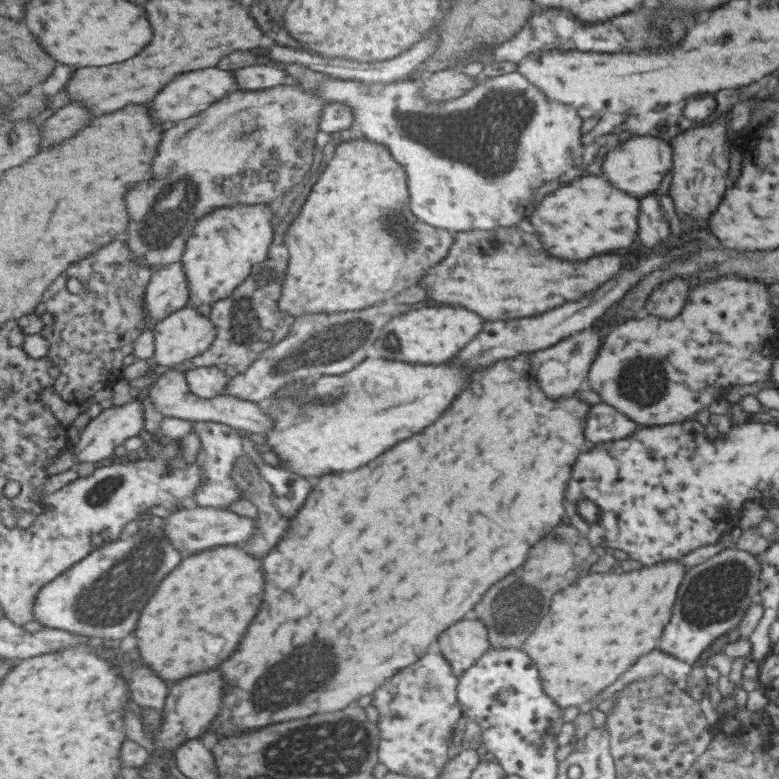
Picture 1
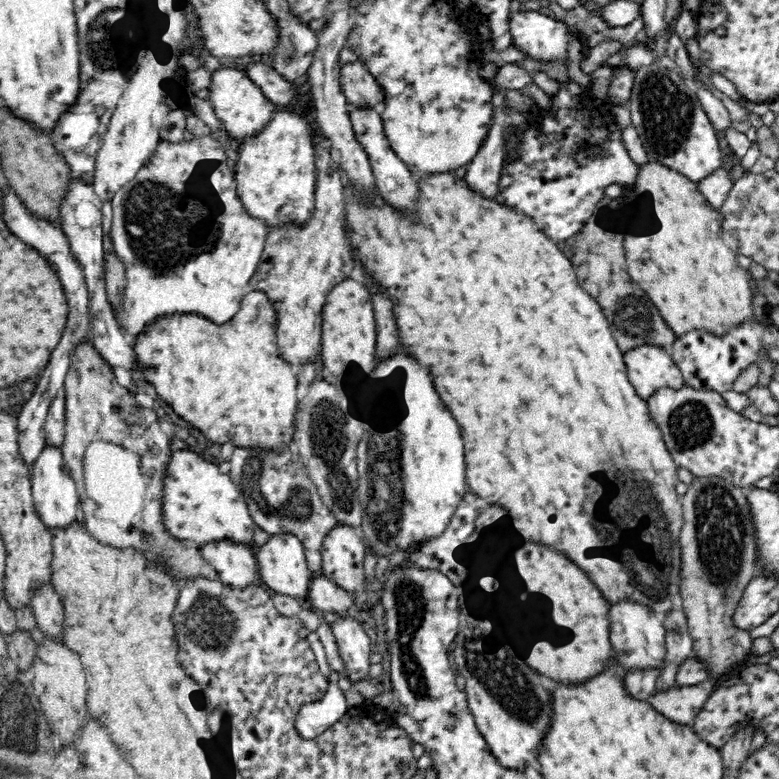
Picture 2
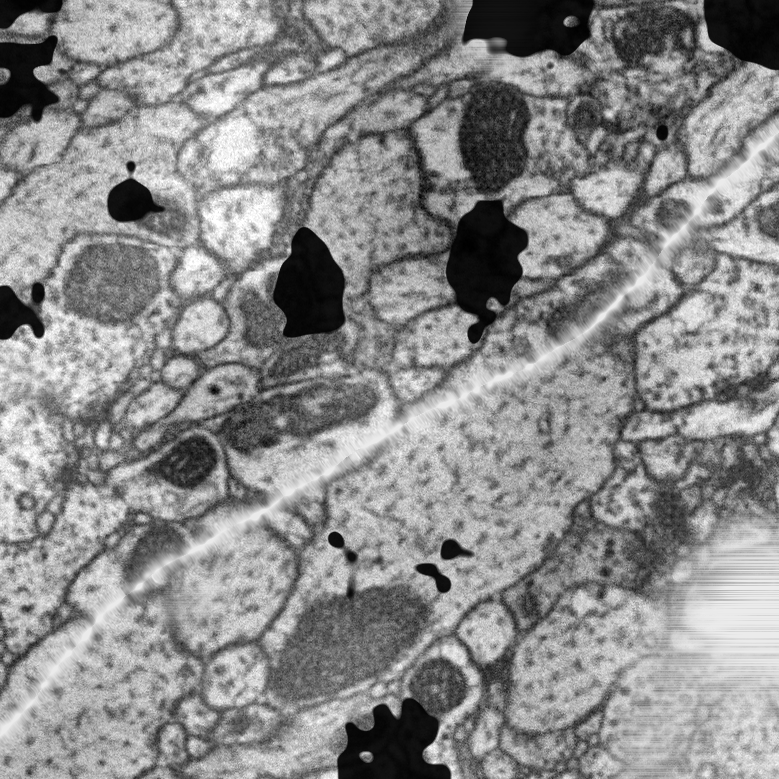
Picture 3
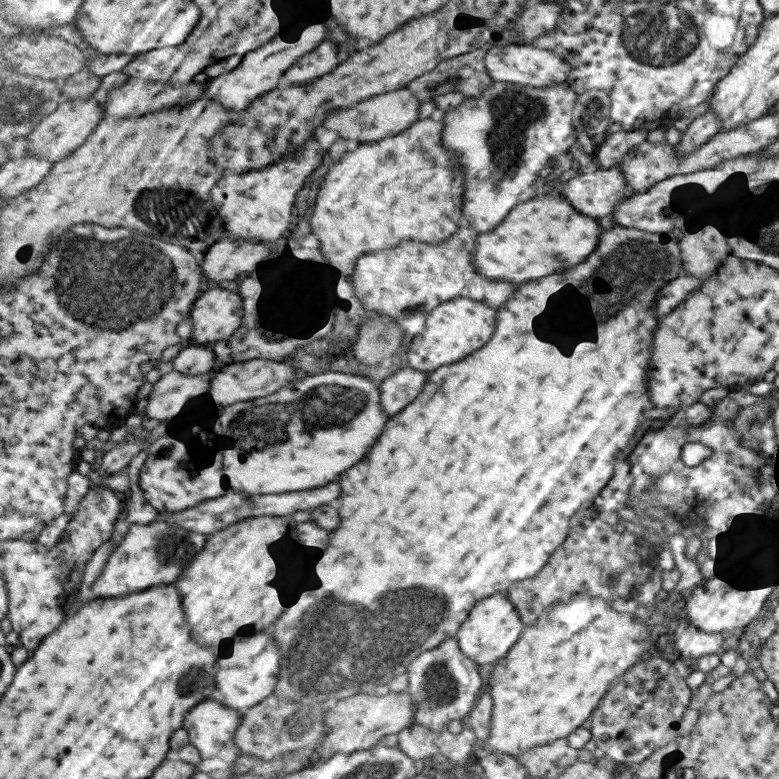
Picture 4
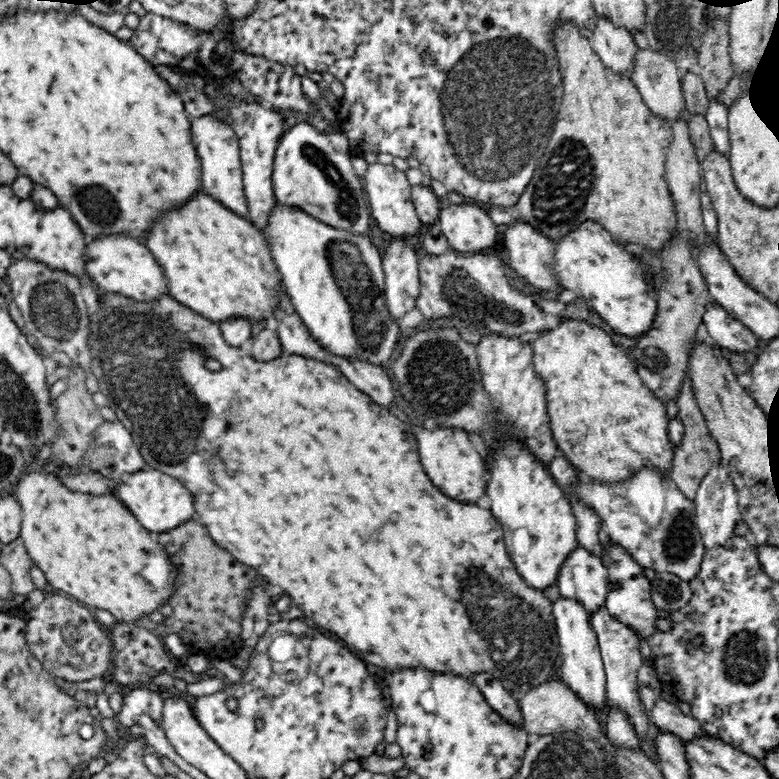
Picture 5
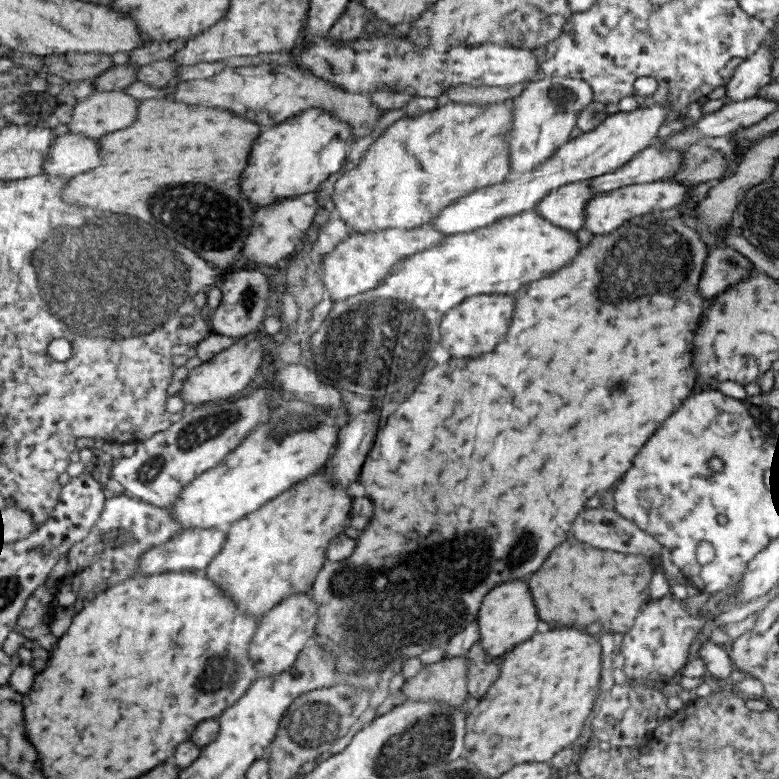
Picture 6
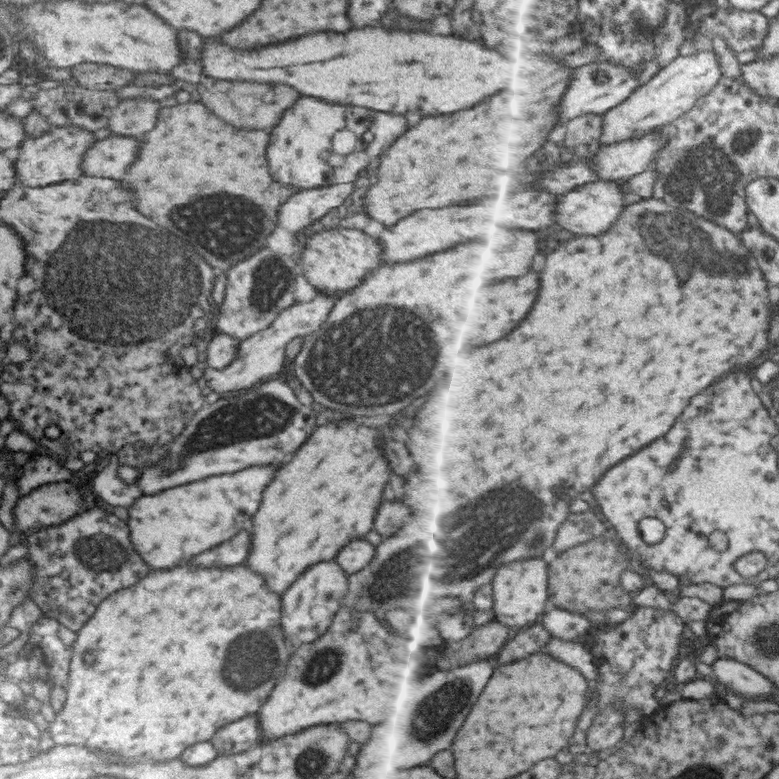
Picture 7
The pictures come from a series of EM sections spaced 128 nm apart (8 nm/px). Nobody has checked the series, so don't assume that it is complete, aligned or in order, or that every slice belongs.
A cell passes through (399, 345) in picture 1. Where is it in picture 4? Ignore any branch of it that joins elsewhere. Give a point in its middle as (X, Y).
(455, 332)

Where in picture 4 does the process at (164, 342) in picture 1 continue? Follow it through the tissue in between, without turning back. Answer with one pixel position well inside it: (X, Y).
(219, 314)

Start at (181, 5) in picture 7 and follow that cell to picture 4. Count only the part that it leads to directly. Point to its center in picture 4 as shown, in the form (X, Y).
(128, 16)

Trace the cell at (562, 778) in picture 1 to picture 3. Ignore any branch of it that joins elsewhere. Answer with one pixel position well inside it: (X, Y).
(600, 765)

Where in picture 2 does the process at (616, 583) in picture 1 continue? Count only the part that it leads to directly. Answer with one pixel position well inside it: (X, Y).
(675, 242)

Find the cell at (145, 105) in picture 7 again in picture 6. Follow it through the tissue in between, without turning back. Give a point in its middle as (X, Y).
(106, 113)

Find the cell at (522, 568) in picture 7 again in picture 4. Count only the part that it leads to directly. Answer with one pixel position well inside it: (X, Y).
(495, 626)

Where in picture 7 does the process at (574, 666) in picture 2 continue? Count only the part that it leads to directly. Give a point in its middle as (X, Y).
(330, 495)

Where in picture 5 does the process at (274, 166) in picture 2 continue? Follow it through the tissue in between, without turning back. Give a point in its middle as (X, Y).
(539, 533)

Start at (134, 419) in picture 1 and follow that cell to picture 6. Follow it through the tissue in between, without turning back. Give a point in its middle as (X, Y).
(231, 372)

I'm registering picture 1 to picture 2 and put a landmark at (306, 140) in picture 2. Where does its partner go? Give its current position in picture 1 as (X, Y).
(610, 247)

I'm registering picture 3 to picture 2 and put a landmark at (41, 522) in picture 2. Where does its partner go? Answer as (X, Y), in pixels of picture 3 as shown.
(169, 89)

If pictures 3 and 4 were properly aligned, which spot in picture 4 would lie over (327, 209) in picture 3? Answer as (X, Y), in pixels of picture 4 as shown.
(332, 205)

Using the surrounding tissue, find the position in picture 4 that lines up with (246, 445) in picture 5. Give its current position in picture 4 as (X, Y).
(444, 533)

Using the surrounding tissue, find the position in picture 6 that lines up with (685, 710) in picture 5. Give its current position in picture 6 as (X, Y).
(713, 97)

